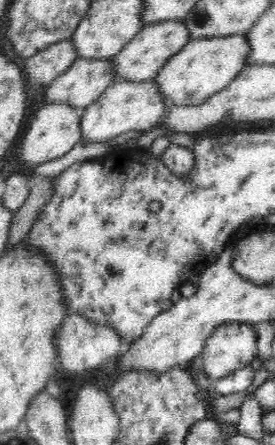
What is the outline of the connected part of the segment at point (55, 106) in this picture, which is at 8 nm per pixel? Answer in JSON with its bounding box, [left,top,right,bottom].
[20,103,81,168]

